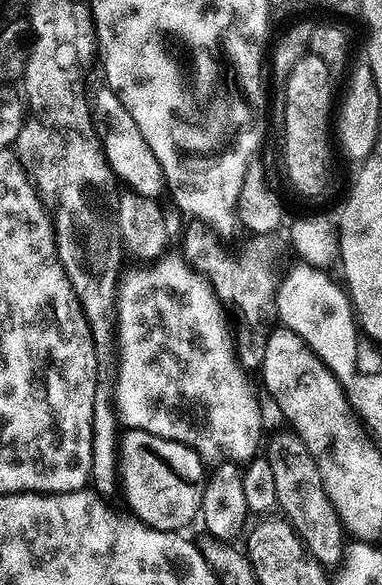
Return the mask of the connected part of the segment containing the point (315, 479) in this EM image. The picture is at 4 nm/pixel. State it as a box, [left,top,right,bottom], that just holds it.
[275,444,344,567]

